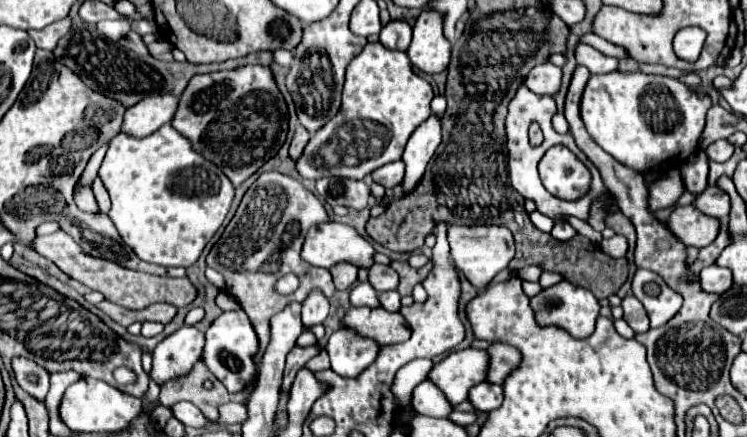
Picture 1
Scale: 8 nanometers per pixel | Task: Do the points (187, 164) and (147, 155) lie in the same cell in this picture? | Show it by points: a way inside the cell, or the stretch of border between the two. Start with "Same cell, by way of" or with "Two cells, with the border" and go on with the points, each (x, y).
Same cell, by way of (166, 163)

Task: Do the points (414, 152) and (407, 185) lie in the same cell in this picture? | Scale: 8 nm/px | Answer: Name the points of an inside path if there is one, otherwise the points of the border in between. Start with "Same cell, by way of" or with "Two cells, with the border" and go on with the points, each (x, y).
Same cell, by way of (415, 168)

